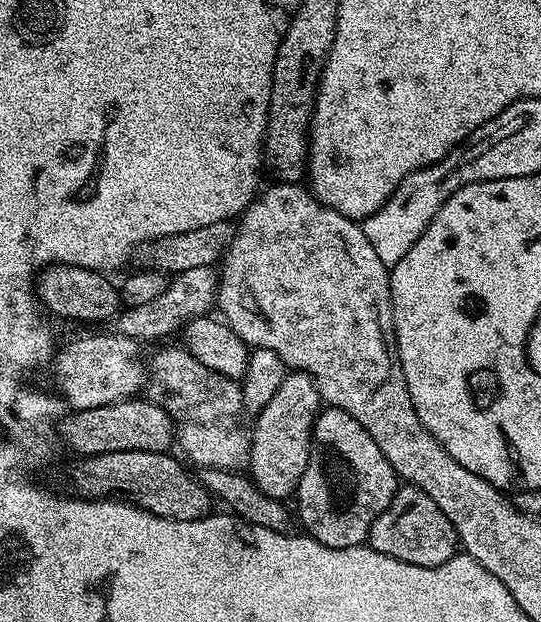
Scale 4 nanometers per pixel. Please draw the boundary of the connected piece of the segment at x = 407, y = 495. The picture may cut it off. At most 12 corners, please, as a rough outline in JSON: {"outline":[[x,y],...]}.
{"outline":[[410,483],[368,531],[367,547],[442,566],[458,537],[438,502]]}

